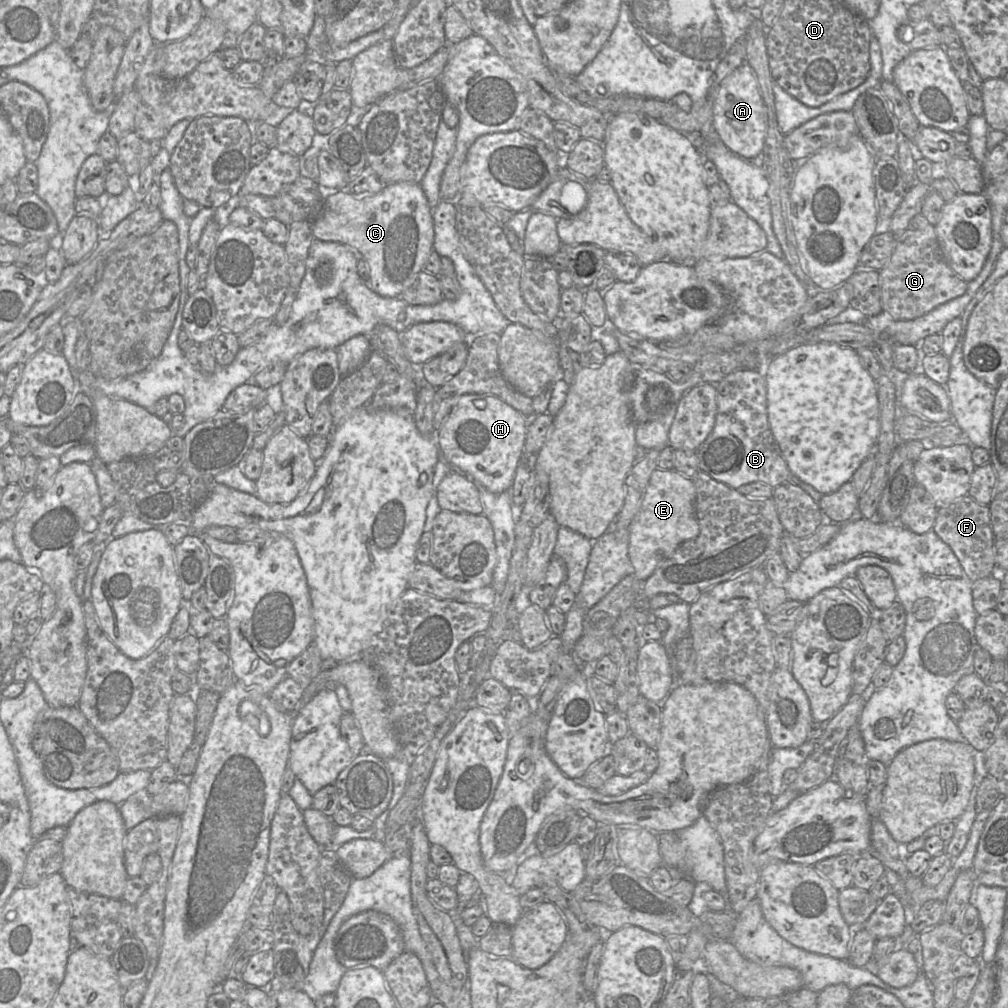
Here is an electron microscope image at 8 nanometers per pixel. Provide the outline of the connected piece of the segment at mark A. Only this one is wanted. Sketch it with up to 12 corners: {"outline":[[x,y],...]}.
{"outline":[[744,62],[717,85],[713,126],[759,161],[767,108]]}

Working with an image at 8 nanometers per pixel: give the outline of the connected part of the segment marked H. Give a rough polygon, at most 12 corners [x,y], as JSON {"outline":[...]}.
{"outline":[[465,394],[435,433],[444,461],[510,490],[529,420]]}

